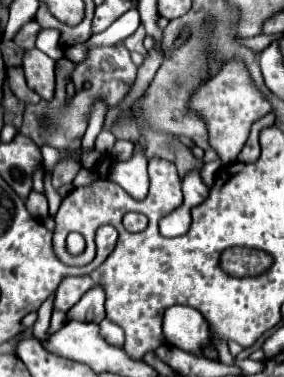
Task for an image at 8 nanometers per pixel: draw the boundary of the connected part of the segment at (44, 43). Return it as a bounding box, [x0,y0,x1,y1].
[35,30,64,61]

